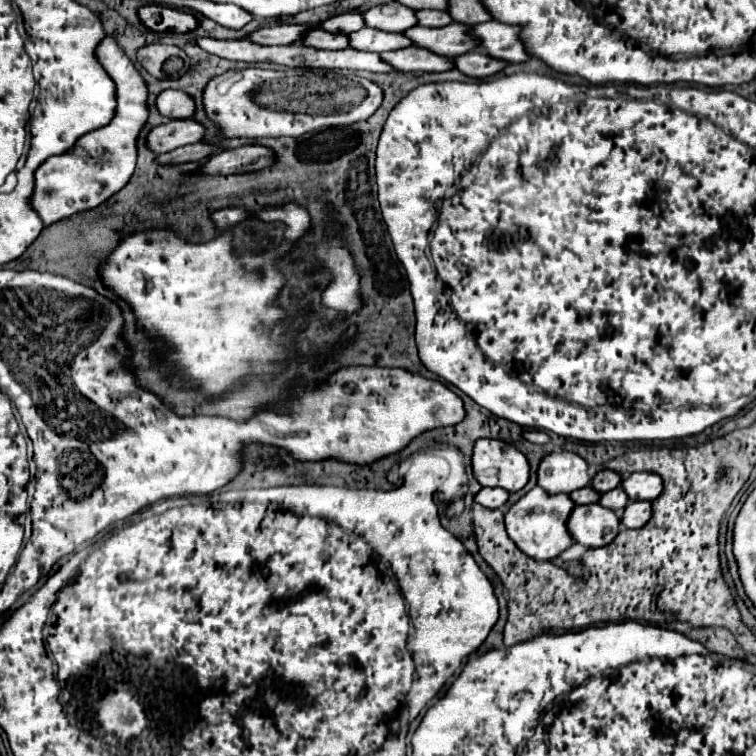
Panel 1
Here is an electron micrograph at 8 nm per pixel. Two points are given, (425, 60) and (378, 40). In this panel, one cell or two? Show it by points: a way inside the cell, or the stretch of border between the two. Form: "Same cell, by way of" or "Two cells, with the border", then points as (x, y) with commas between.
Two cells, with the border (381, 55), (384, 52), (401, 50), (402, 48), (415, 45)

